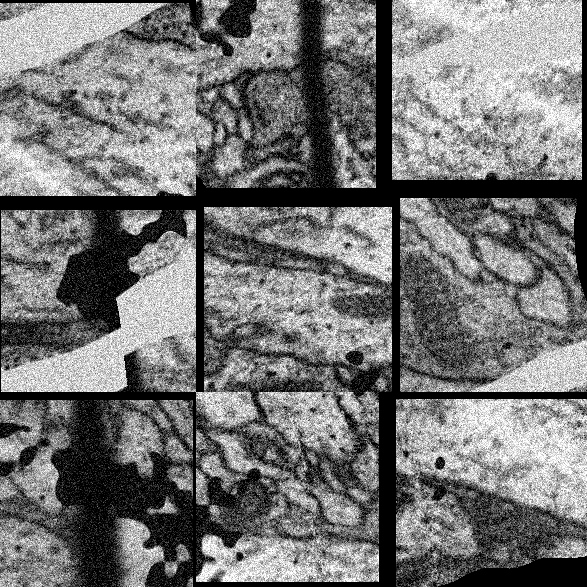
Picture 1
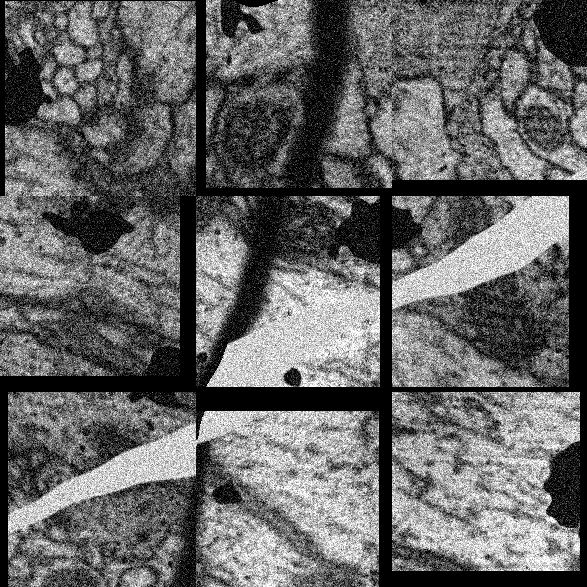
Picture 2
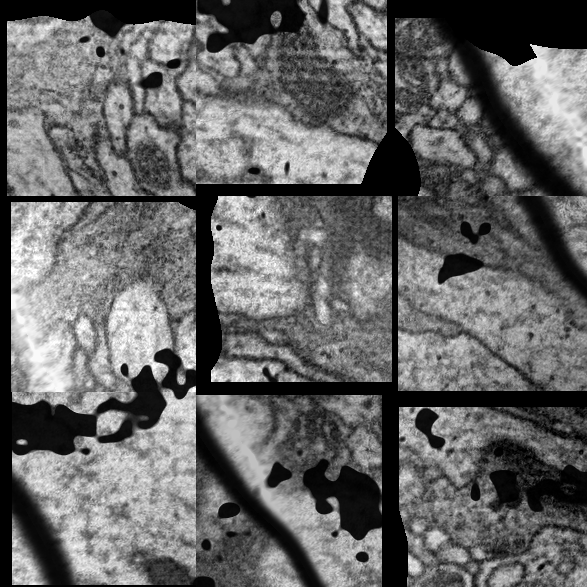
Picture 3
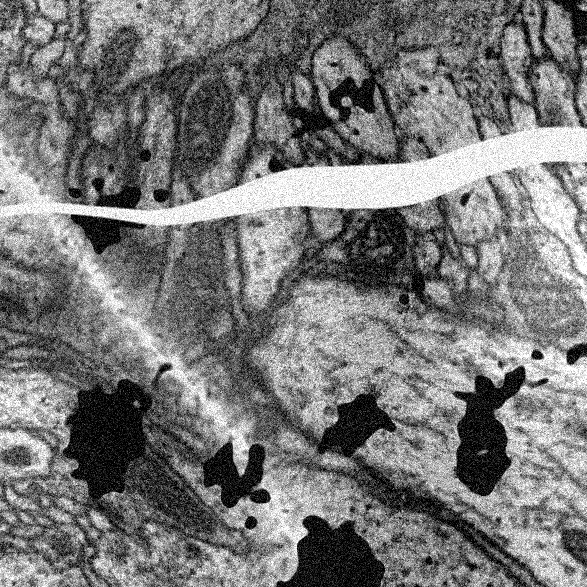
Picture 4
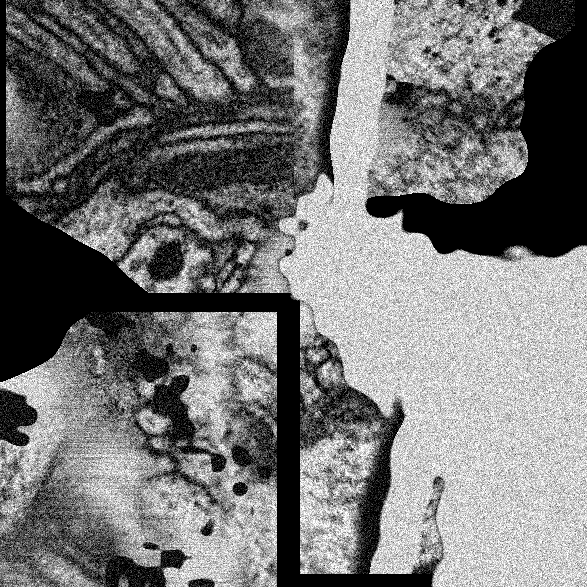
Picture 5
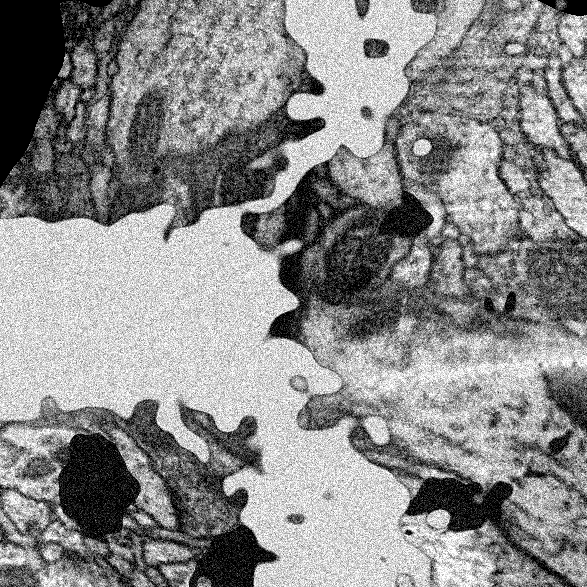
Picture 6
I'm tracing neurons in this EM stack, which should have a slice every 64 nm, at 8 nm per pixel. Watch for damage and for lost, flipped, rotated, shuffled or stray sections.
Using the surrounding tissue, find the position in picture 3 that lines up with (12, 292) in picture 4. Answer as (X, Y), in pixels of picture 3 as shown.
(238, 293)

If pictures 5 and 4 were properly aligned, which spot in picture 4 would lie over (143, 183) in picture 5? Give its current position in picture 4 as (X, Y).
(59, 402)

